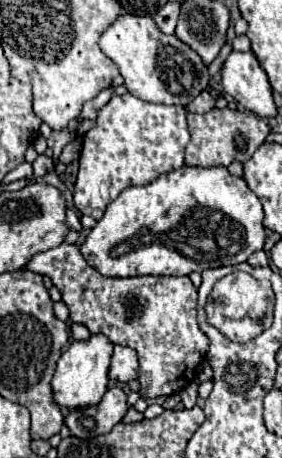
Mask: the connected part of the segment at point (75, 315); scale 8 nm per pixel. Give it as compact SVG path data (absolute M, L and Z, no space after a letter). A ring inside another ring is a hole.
M70 243L32 255L24 269L52 279L70 309L72 321L84 323L90 333L102 333L112 343L138 351L138 383L144 399L168 397L196 379L198 363L208 351L208 337L198 327L198 291L188 277L104 277L90 267L78 247Z

